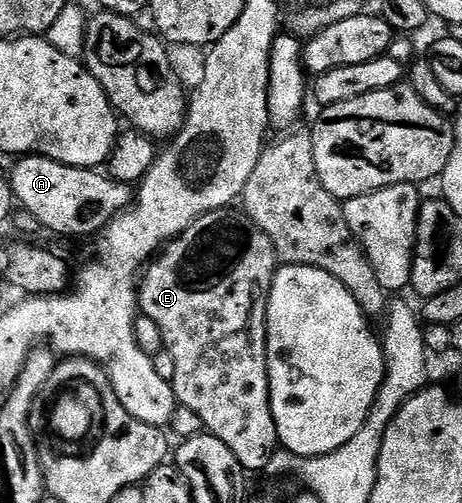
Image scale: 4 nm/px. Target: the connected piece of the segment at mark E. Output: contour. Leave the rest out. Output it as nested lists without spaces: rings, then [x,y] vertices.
[[[225,209],[223,211],[211,211],[202,217],[198,217],[143,268],[138,279],[139,314],[150,317],[150,321],[155,321],[158,329],[162,329],[164,350],[170,353],[170,357],[174,357],[174,377],[170,382],[176,394],[177,404],[186,409],[194,409],[194,413],[198,413],[198,421],[202,421],[204,431],[209,435],[218,437],[218,441],[222,441],[222,445],[227,445],[230,453],[234,453],[234,457],[238,457],[238,465],[242,465],[245,472],[248,473],[252,473],[252,471],[267,472],[270,457],[277,451],[280,441],[278,429],[274,425],[274,413],[270,409],[268,326],[266,325],[268,298],[277,270],[276,250],[270,241],[270,237],[266,237],[266,233],[262,233],[262,229],[258,229],[258,225],[254,225],[254,221],[248,218],[243,210]]]

